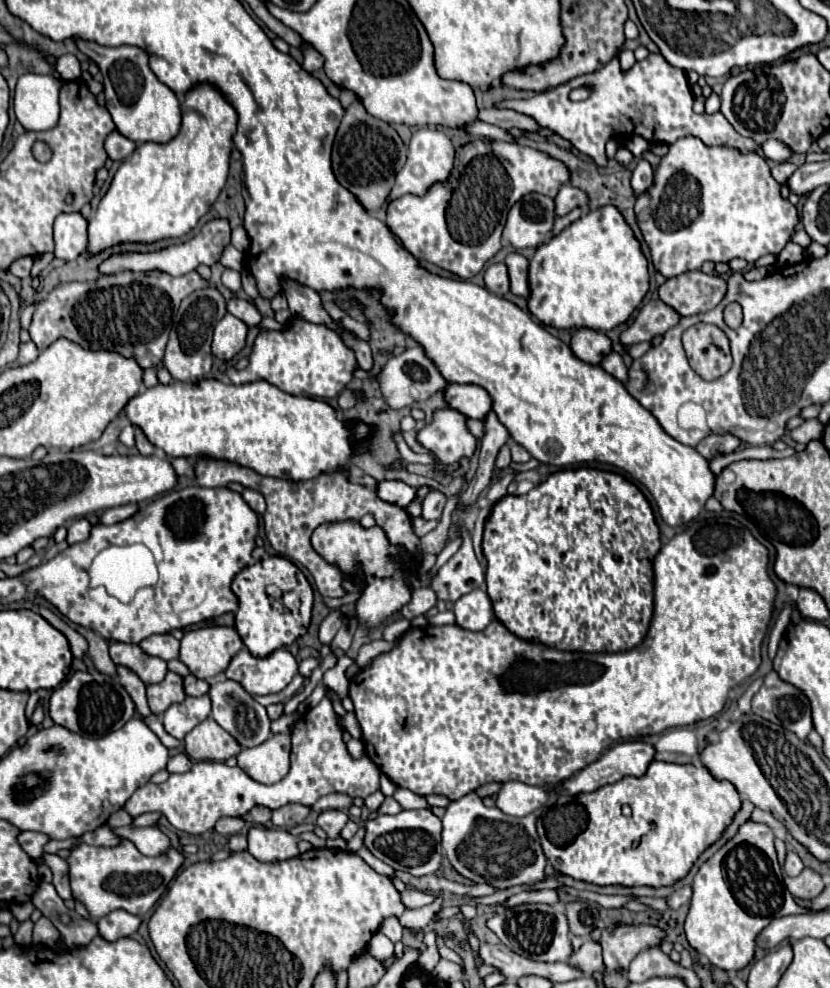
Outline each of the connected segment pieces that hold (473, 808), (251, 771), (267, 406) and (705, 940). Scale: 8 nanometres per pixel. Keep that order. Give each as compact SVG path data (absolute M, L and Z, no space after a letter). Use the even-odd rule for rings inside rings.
M469 793L459 801L451 801L445 809L441 819L441 845L453 869L473 883L487 883L497 891L535 885L547 879L547 859L539 843L535 821L537 817L533 813L527 817L511 817L497 807L485 807L477 793Z
M271 735L257 747L243 749L237 755L237 765L255 781L271 785L281 781L289 771L289 735Z
M199 379L193 383L175 381L169 385L157 383L131 397L125 405L125 415L131 425L139 427L149 443L163 449L167 457L211 457L249 467L261 475L285 477L293 481L313 479L325 471L347 469L351 455L351 439L365 439L371 435L371 427L357 423L351 431L341 423L327 403L311 397L293 397L267 381L255 381L245 385L223 383L219 379Z
M747 821L733 839L699 867L695 875L685 935L693 949L723 971L743 969L753 959L755 939L773 919L807 911L795 903L783 883L773 839L773 831L767 825ZM739 845L753 845L763 853L737 853Z

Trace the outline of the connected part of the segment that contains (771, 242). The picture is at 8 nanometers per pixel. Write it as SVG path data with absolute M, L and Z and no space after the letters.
M681 137L669 145L669 153L655 167L653 185L637 195L635 215L651 249L653 267L667 279L701 269L705 261L729 263L741 257L747 263L755 263L763 255L781 253L799 223L797 207L781 197L781 183L773 179L765 157L741 153L735 147L705 145L699 137Z

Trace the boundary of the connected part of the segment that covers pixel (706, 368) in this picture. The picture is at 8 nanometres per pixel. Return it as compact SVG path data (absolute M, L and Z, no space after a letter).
M697 323L683 333L683 347L687 349L689 363L703 379L711 381L731 369L731 353L727 335L707 323Z

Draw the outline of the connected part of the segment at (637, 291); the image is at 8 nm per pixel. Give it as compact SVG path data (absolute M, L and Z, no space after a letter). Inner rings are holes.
M605 205L581 215L575 223L563 229L549 243L539 245L529 263L529 279L531 279L529 299L531 315L543 321L545 325L557 329L589 327L595 331L609 331L629 319L629 315L639 307L641 299L649 289L647 259L641 251L641 243L633 235L621 211L613 205Z

